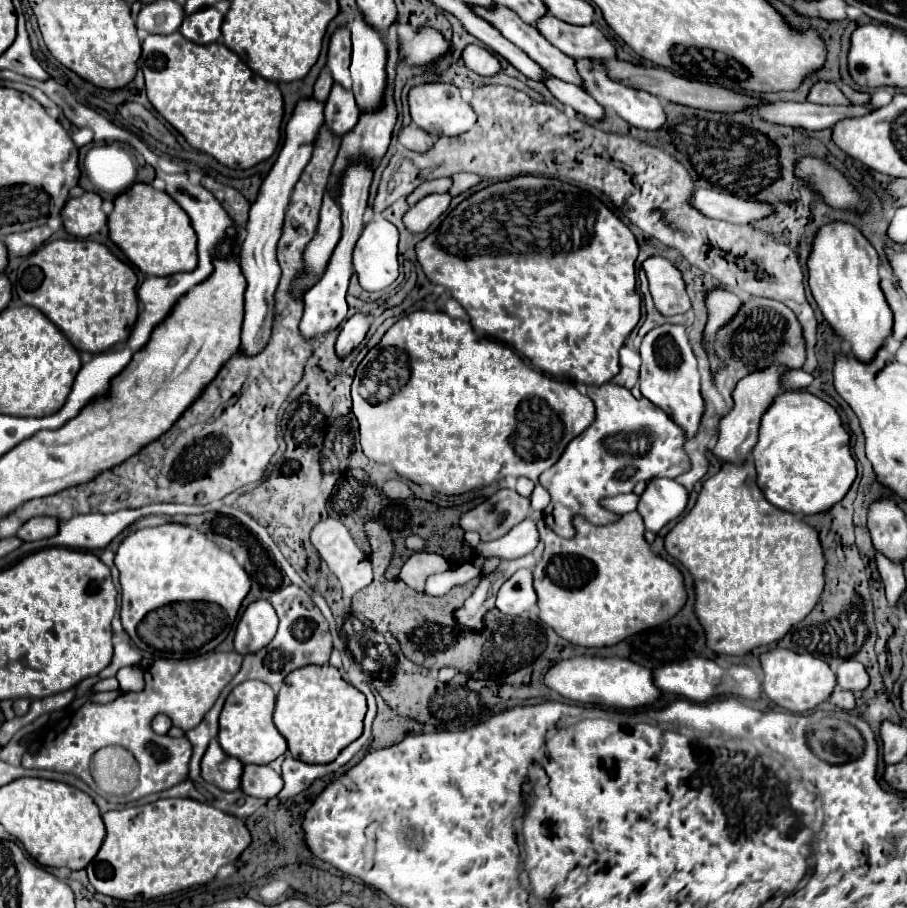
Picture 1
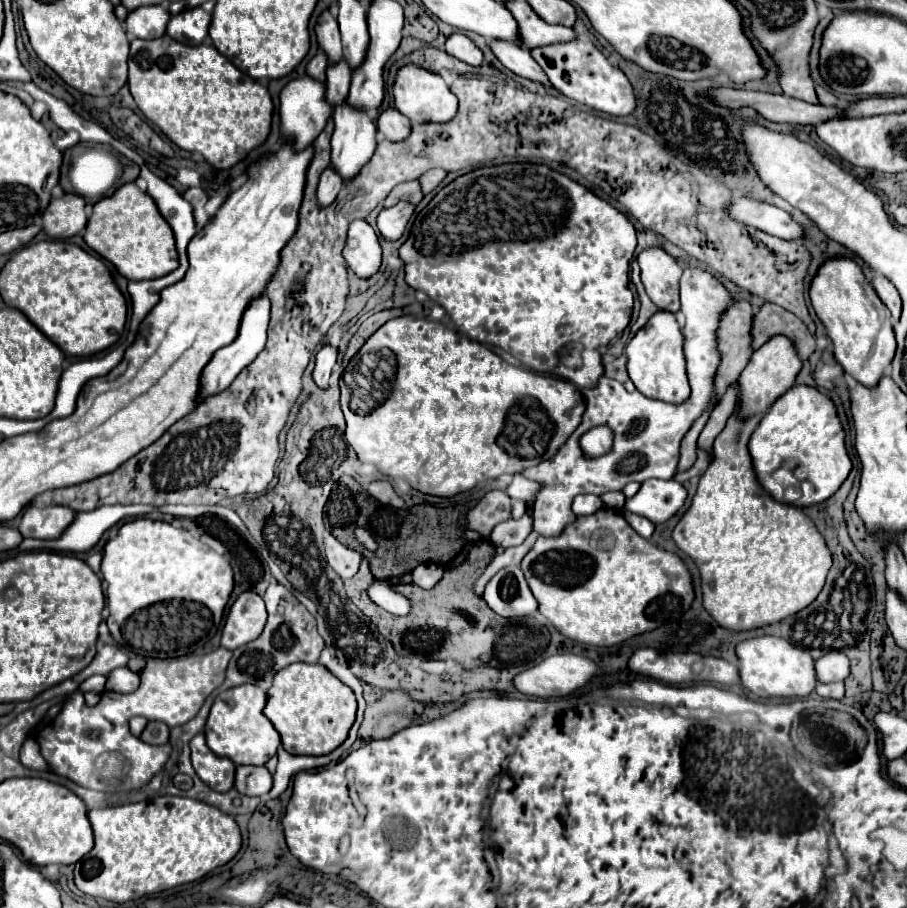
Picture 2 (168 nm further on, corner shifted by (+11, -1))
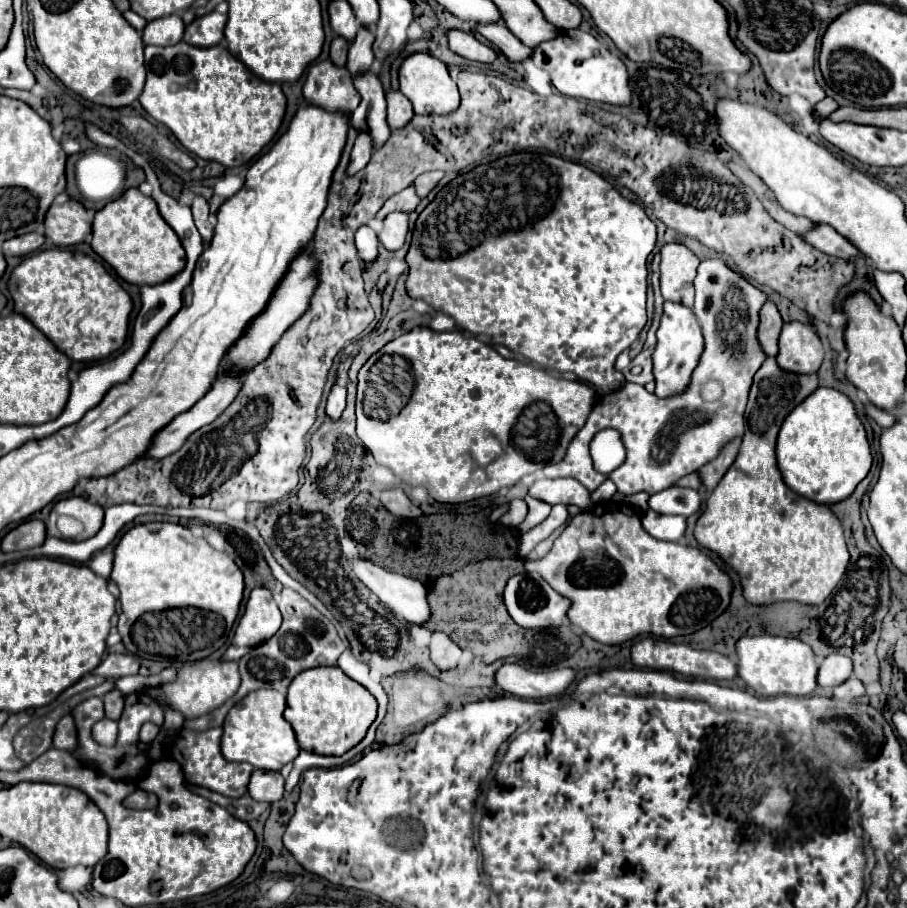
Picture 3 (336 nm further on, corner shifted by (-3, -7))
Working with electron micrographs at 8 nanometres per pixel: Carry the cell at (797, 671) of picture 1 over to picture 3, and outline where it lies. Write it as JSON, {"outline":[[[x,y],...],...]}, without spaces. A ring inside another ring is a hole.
{"outline":[[[757,635],[741,637],[737,643],[737,667],[739,677],[759,695],[759,697],[777,697],[777,695],[811,695],[817,689],[817,671],[819,663],[813,649],[793,637],[777,635]]]}

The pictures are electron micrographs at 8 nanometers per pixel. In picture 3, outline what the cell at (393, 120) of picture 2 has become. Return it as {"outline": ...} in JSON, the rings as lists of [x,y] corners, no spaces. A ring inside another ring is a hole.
{"outline":[[[389,91],[387,93],[387,123],[391,129],[401,129],[413,119],[413,107],[411,101],[399,93],[399,91]]]}

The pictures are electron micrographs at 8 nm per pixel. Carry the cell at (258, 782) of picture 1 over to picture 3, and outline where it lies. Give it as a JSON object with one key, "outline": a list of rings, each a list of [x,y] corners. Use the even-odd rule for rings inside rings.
{"outline":[[[255,769],[251,775],[251,783],[249,783],[249,795],[255,801],[275,803],[283,797],[283,785],[285,785],[285,781],[283,781],[281,773]]]}

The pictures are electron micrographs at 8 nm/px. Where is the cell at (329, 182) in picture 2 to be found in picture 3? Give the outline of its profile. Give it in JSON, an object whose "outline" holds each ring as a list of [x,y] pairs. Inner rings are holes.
{"outline":[[[359,133],[357,141],[355,141],[355,147],[351,151],[351,161],[349,161],[349,167],[347,167],[347,177],[359,173],[369,163],[371,153],[373,153],[373,147],[371,147],[369,135],[367,133]]]}

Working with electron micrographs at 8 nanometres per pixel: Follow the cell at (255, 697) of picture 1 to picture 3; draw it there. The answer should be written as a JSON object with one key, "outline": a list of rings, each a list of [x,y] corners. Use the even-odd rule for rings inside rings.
{"outline":[[[257,689],[233,705],[223,723],[221,753],[227,761],[245,761],[256,769],[281,771],[283,765],[295,759],[299,753],[295,733],[291,725],[283,719],[285,695],[273,689]]]}

